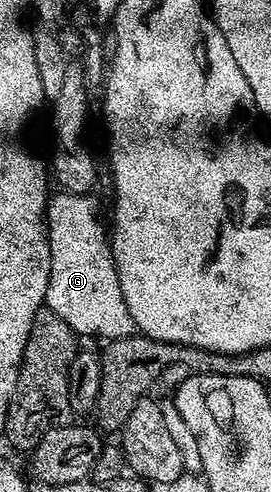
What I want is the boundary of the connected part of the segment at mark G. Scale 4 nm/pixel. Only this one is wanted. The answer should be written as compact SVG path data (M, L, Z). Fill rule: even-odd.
M58 192L46 207L49 240L49 284L45 307L73 328L75 335L99 334L102 340L132 334L130 309L122 295L108 230L98 219L98 206L87 194Z

